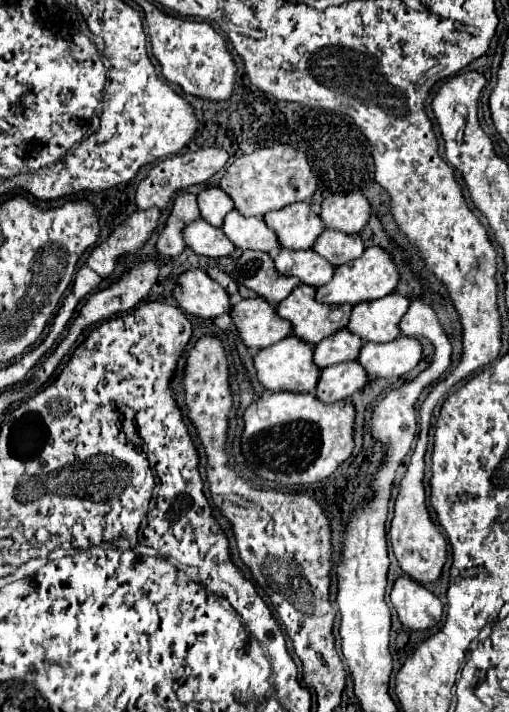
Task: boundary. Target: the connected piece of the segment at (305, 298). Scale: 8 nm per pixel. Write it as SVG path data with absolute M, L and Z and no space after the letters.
M298 285L280 305L276 307L276 313L290 321L292 335L302 339L304 343L316 345L324 337L344 329L350 321L350 305L344 305L344 315L338 321L332 321L334 307L318 303L314 299L314 287L310 285Z

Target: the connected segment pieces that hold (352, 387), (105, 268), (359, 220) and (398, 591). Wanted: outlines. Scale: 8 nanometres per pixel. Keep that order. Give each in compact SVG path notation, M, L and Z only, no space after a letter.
M356 361L338 363L334 367L326 367L316 385L316 397L322 403L334 403L340 399L350 397L358 389L362 389L366 383L366 371Z
M136 209L110 237L96 245L86 259L86 265L94 269L100 277L108 277L114 271L116 259L120 255L136 255L146 239L152 235L160 217L160 209Z
M362 193L330 195L322 201L320 219L326 229L360 233L370 219L370 203Z
M402 575L394 581L390 601L398 619L408 629L430 629L442 617L442 603L420 583Z

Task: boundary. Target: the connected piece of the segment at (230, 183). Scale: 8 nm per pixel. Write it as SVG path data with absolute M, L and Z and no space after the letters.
M280 143L270 149L256 149L250 155L238 157L220 181L222 191L234 201L234 209L246 217L262 217L268 211L282 209L296 201L308 201L316 189L316 177L304 157L294 147Z

